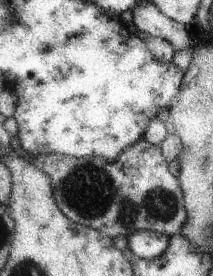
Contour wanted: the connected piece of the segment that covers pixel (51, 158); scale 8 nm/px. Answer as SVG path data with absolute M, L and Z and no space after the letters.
M143 139L115 160L41 153L33 157L33 162L53 179L55 200L66 217L96 228L113 240L119 235L128 238L133 231L157 231L172 237L181 234L187 222L182 184L171 174L162 147L151 146Z

